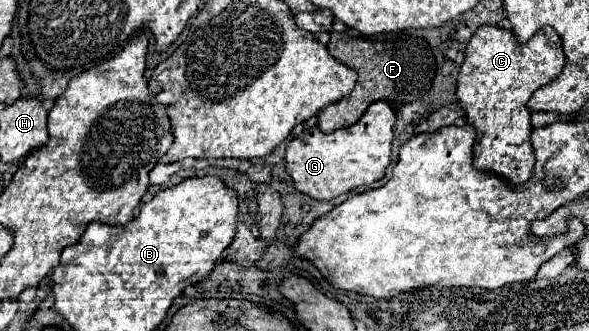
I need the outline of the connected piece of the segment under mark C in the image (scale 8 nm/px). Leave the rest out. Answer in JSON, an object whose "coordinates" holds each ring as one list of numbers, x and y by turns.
{"coordinates":[[482,25,472,35,468,49,466,49,466,59,460,67,456,95,466,111,468,123,476,127,476,143,474,143,474,167,476,169,496,173,514,185,526,183,530,179,536,159,534,159,534,151,530,143,532,125,530,125,530,109,526,103,538,87,550,83,556,75,560,75,562,67,564,67,562,41,552,27,540,29,526,43,518,43,512,31,506,31,494,25]]}

